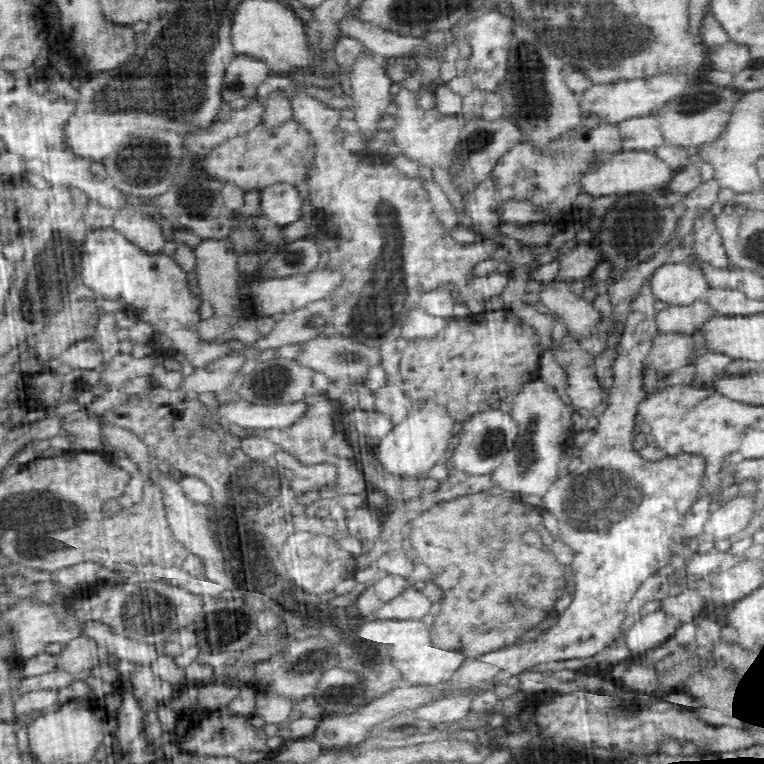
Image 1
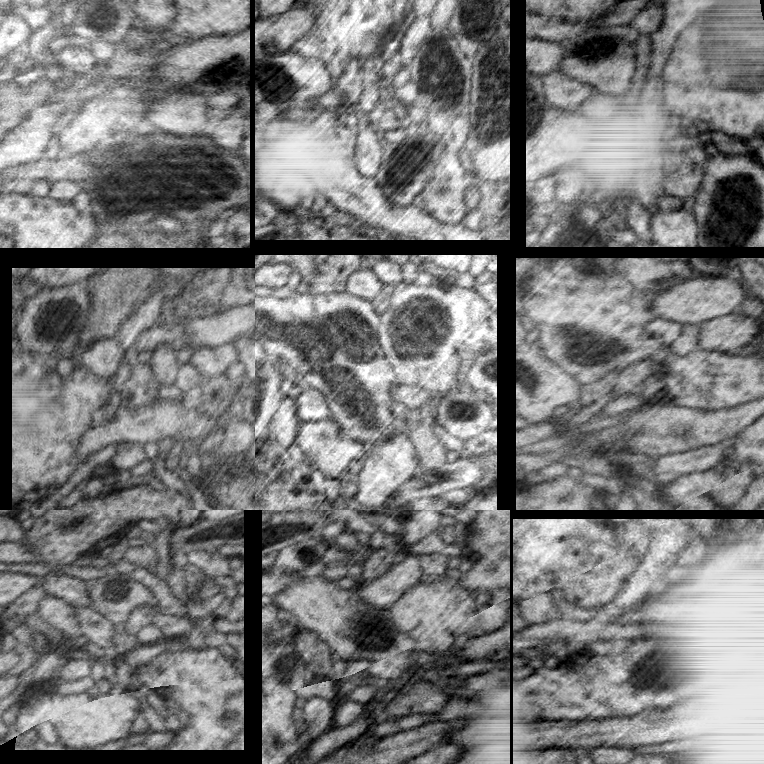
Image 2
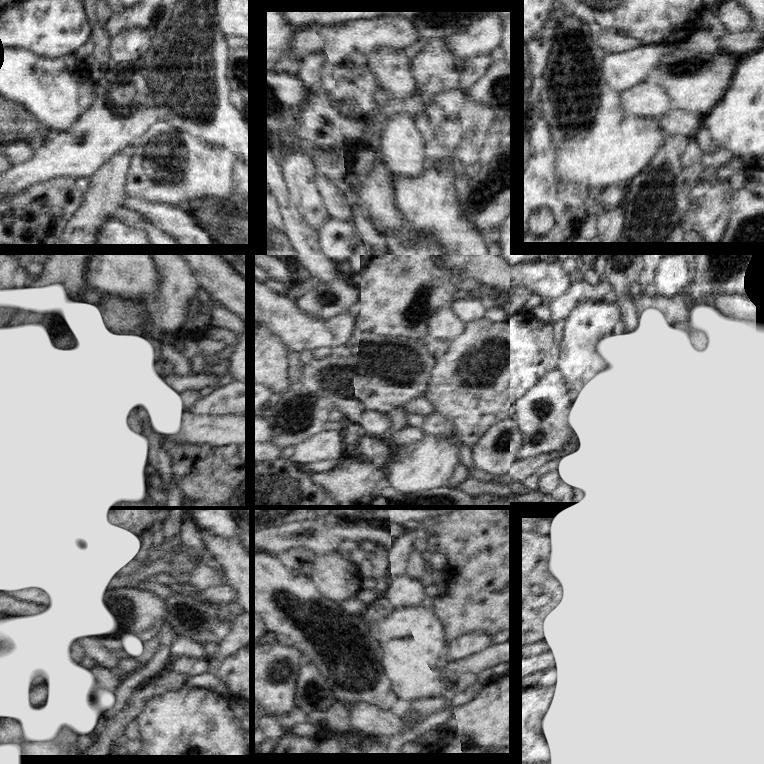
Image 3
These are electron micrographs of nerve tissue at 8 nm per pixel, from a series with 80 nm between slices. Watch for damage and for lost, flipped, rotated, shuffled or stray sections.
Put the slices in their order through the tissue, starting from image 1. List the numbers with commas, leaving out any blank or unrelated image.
1, 3, 2

